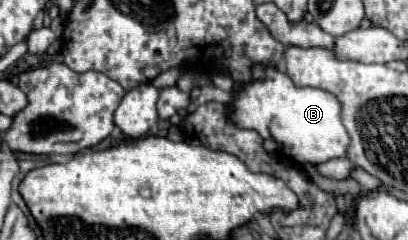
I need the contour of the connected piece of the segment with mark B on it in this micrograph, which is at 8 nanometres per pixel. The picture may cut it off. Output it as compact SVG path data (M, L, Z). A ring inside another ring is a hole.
M255 65L253 81L241 85L235 93L237 101L231 103L231 121L243 129L255 129L263 139L273 139L281 145L283 153L297 163L325 163L329 159L345 157L349 149L349 135L341 123L341 103L329 91L315 87L295 87L287 73L277 71L275 67Z

